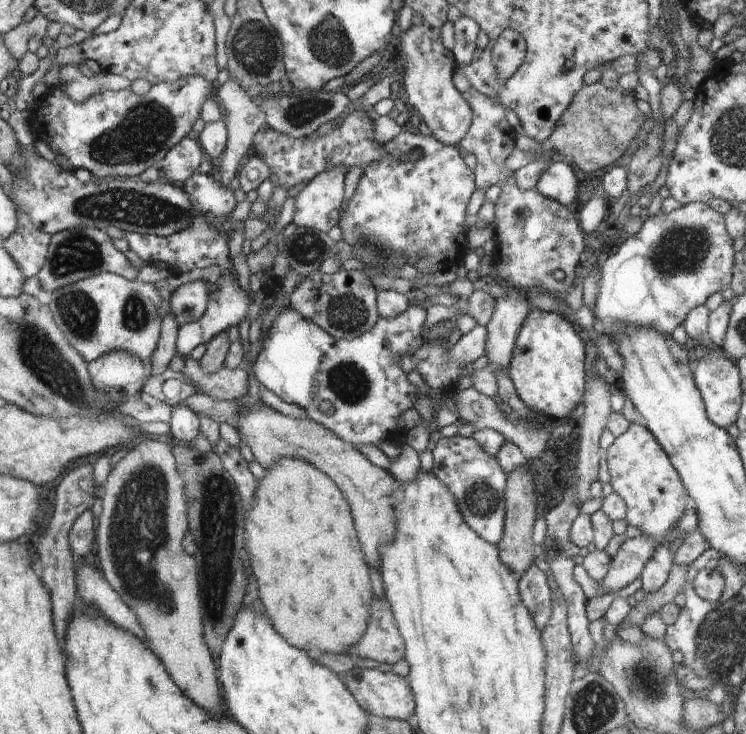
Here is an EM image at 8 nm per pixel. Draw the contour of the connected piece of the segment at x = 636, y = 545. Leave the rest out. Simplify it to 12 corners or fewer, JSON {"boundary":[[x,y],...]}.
{"boundary":[[627,539],[599,583],[606,593],[641,576],[658,542]]}

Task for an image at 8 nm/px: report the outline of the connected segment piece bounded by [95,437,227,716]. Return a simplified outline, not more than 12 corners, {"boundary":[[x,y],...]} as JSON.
{"boundary":[[171,443],[105,482],[98,568],[151,652],[226,715]]}

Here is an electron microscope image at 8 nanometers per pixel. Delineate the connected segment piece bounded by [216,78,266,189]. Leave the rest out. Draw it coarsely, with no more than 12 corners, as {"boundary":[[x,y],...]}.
{"boundary":[[230,78],[217,91],[227,148],[216,164],[226,189],[266,126],[263,110]]}

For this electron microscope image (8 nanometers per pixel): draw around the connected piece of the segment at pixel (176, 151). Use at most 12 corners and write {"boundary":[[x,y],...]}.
{"boundary":[[185,137],[155,168],[171,181],[186,182],[205,154]]}

